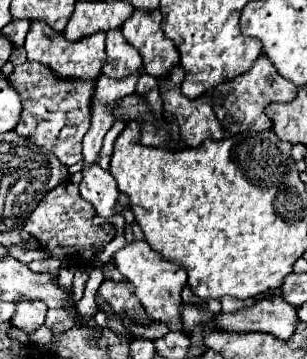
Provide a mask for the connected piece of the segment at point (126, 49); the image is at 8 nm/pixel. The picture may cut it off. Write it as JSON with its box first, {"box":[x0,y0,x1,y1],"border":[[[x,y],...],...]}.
{"box":[103,28,141,78],"border":[[[113,28],[107,32],[107,58],[103,64],[103,74],[111,78],[123,78],[131,72],[141,70],[141,54],[123,38],[121,30]]]}

